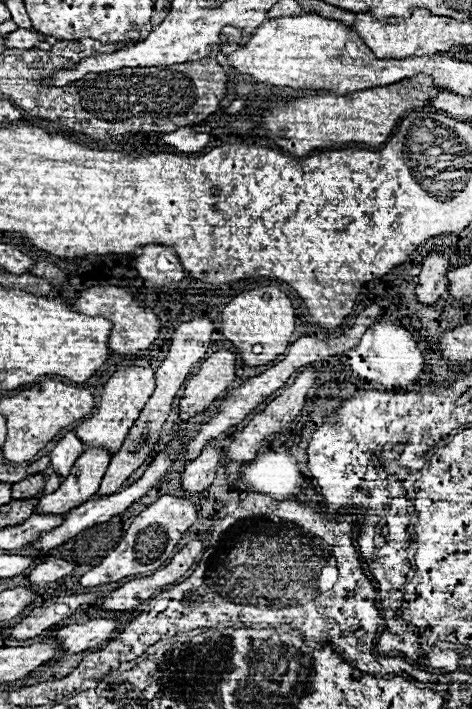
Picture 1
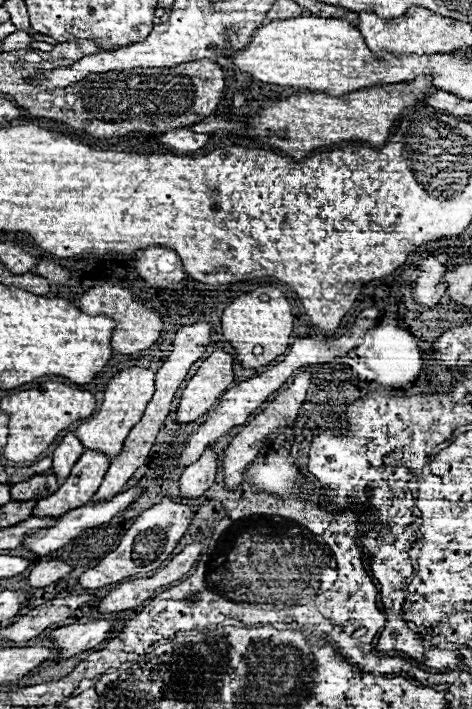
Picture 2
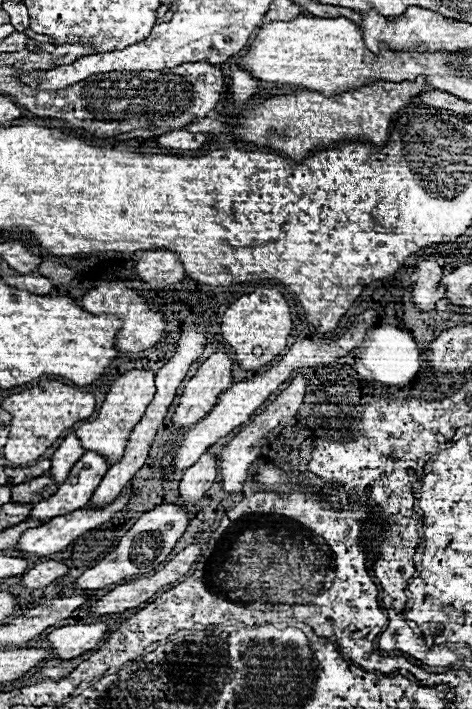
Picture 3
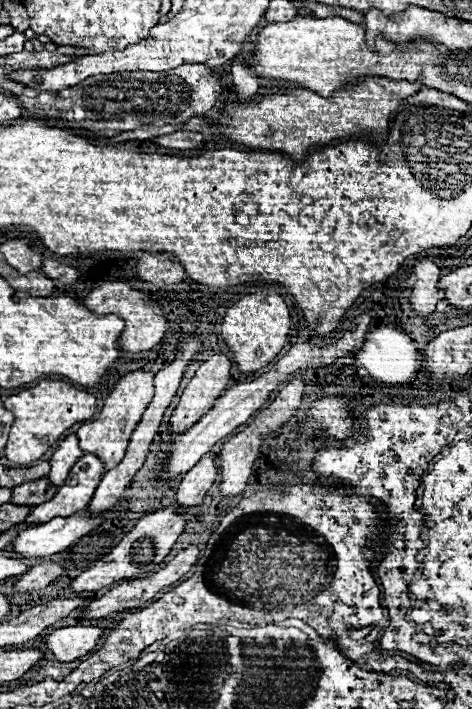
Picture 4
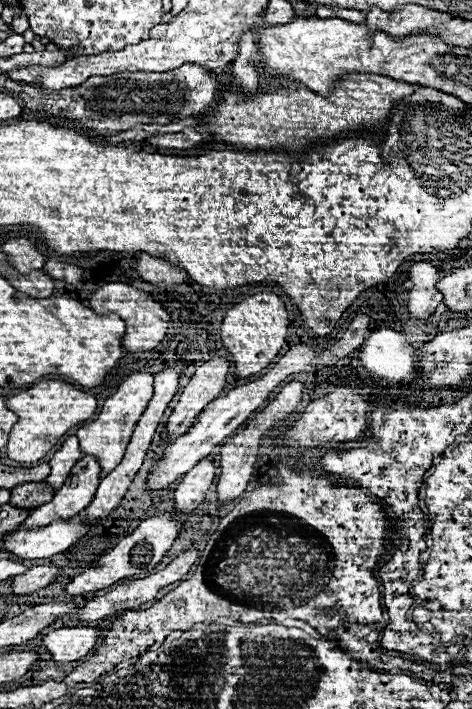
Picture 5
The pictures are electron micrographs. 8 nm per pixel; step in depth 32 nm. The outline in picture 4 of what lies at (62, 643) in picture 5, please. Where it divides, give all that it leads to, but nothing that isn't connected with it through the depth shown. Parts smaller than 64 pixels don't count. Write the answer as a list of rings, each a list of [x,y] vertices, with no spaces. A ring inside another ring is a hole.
[[[66,626],[44,636],[44,642],[56,660],[70,662],[88,654],[98,644],[102,630],[102,626]]]

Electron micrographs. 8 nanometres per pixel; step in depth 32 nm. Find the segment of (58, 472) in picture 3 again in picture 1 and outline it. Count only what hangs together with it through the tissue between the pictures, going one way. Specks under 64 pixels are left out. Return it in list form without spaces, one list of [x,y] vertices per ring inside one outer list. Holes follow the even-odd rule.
[[[68,432],[62,436],[60,442],[56,442],[56,446],[50,452],[52,458],[52,466],[54,470],[66,478],[70,474],[70,468],[74,466],[74,460],[86,450],[86,444],[76,436],[76,432]]]

